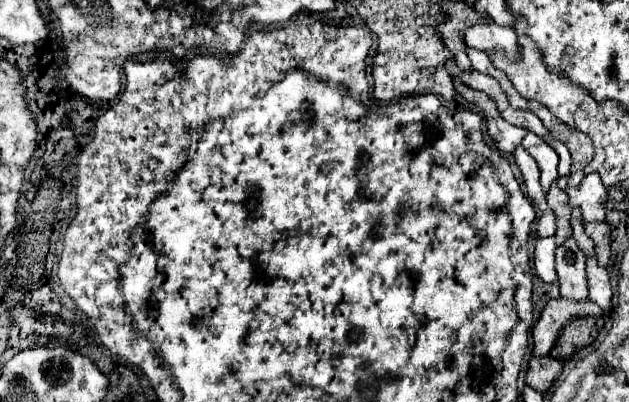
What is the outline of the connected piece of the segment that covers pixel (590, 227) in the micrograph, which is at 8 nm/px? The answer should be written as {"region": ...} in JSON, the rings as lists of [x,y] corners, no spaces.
{"region":[[[606,222],[584,224],[584,232],[592,238],[596,246],[596,258],[600,266],[606,266],[610,260],[610,226]]]}

